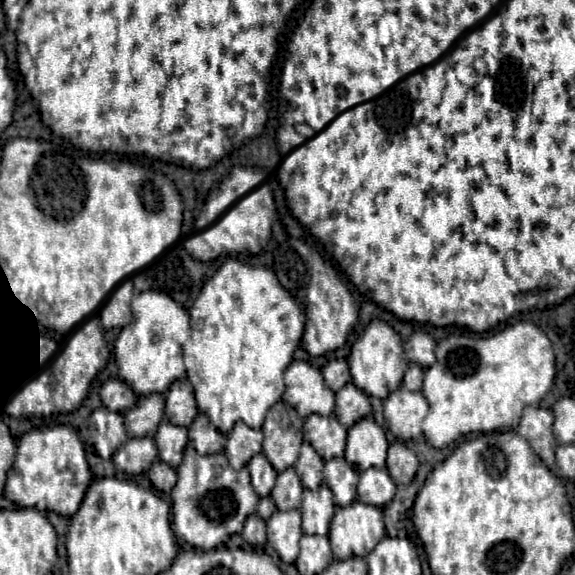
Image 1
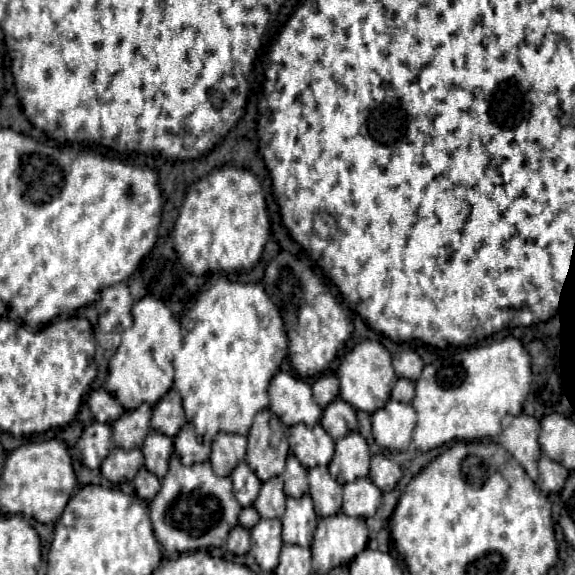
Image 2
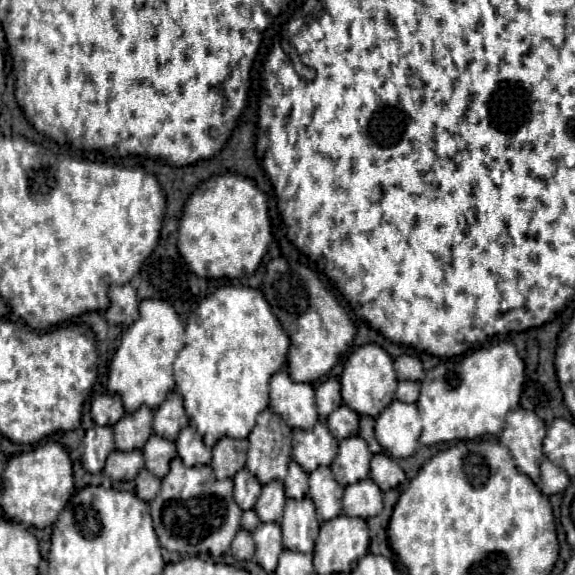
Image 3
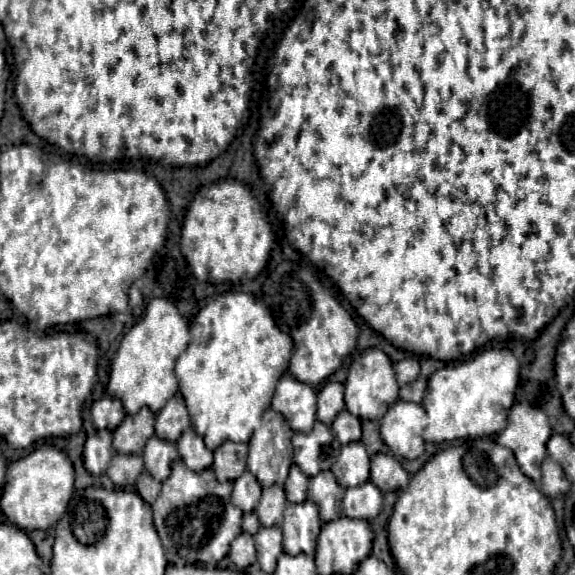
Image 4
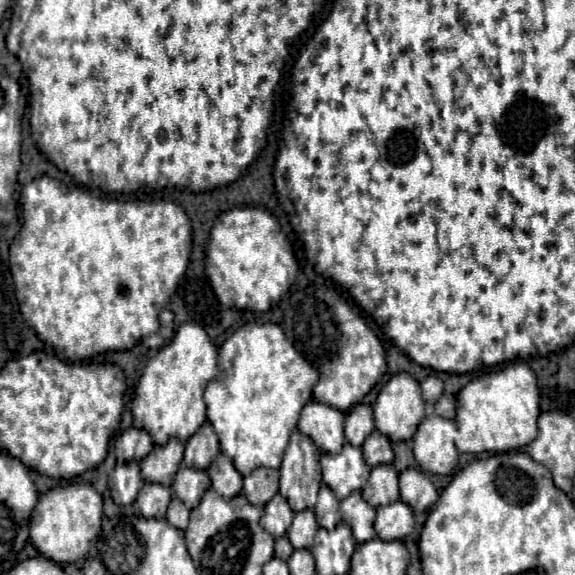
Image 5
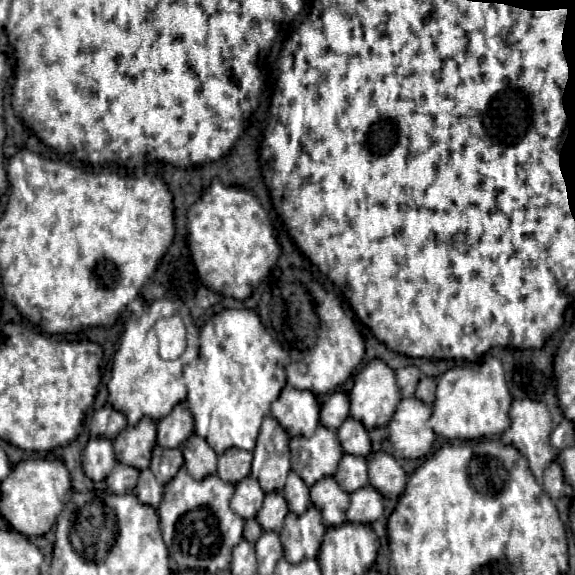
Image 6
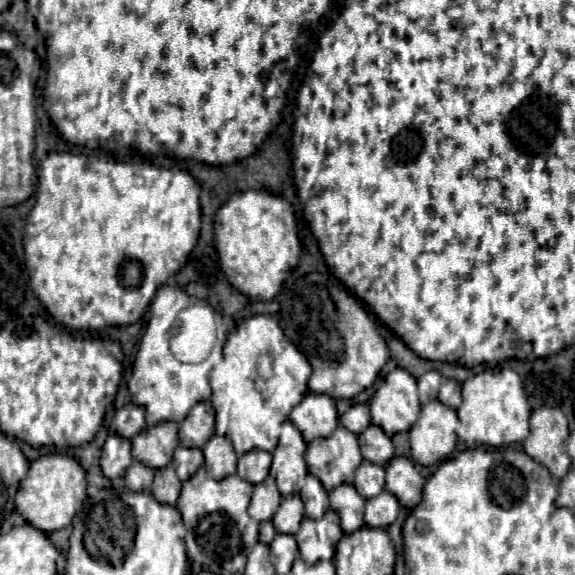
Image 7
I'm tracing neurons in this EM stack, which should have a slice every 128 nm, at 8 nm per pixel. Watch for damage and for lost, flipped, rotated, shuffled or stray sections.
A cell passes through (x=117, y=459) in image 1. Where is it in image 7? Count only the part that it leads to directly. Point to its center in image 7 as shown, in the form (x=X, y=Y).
(x=138, y=478)

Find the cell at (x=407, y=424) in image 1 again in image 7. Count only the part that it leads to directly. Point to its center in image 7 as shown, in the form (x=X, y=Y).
(x=433, y=436)

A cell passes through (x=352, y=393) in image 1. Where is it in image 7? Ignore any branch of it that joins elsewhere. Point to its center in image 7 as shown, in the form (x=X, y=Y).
(x=375, y=447)

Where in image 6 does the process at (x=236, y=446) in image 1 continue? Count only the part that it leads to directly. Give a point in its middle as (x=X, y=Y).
(x=235, y=465)

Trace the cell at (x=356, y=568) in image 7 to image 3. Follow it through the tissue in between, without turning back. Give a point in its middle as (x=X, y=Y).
(x=342, y=542)

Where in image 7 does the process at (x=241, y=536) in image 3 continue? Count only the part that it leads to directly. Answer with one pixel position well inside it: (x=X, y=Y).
(x=260, y=572)

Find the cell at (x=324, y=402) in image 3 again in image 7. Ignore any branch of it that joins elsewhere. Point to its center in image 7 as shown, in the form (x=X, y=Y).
(x=357, y=418)

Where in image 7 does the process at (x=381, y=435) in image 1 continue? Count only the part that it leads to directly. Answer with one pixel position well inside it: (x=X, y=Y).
(x=370, y=478)

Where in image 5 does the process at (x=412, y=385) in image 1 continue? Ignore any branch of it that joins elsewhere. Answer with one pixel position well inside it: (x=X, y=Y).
(x=446, y=407)

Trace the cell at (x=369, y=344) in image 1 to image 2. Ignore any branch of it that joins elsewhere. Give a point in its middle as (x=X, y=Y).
(x=367, y=375)

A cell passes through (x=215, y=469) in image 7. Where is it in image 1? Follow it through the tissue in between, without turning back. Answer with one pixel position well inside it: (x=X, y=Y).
(x=206, y=441)

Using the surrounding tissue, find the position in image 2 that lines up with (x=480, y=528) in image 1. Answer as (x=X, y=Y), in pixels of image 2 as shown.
(x=461, y=538)

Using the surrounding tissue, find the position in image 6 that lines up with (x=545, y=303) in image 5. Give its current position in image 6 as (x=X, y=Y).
(x=522, y=291)

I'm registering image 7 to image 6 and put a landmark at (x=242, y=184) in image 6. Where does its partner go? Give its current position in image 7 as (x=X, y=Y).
(x=267, y=183)

